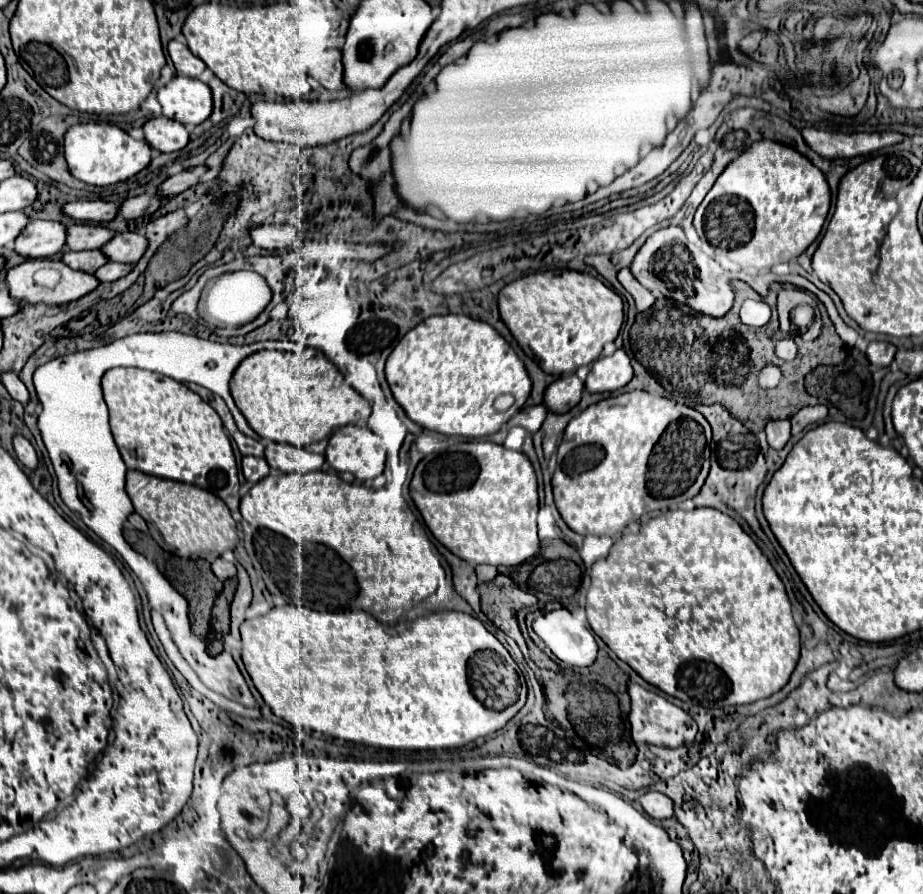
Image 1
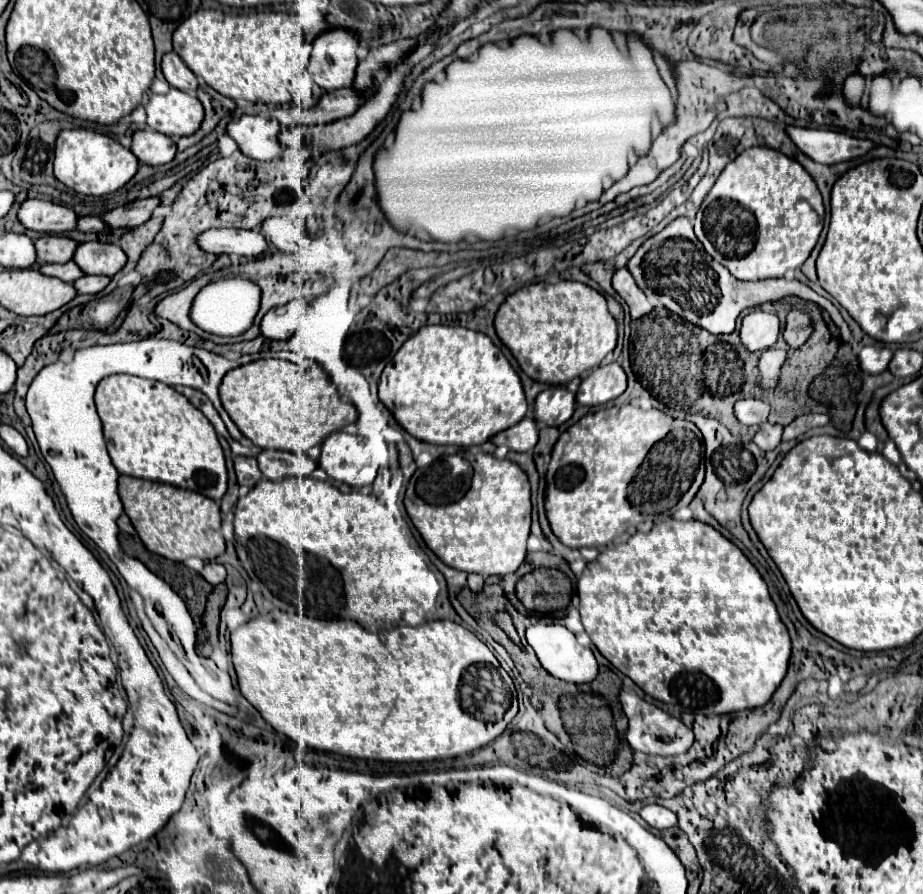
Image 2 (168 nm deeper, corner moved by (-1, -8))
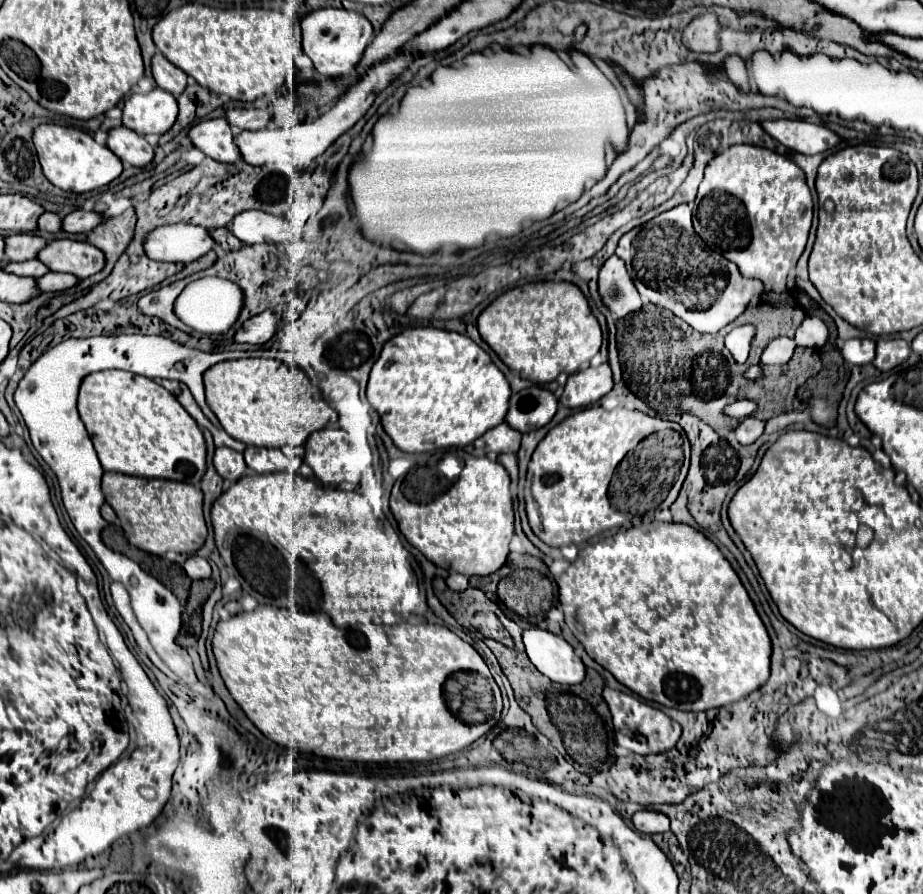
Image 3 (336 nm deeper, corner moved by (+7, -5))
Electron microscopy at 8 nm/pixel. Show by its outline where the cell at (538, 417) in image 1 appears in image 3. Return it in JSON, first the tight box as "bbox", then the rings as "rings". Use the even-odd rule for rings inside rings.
{"bbox":[473,423,522,457],"rings":[[[502,423],[494,429],[488,429],[488,433],[484,433],[480,441],[475,441],[473,445],[475,449],[486,449],[486,453],[496,457],[504,453],[518,453],[520,441],[522,433],[512,429],[508,423]]]}

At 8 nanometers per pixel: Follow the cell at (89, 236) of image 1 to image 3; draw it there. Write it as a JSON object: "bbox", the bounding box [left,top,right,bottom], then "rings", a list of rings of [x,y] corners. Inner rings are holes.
{"bbox":[6,233,48,261],"rings":[[[18,233],[6,237],[6,261],[28,261],[36,259],[36,255],[48,245],[48,241],[40,235]]]}

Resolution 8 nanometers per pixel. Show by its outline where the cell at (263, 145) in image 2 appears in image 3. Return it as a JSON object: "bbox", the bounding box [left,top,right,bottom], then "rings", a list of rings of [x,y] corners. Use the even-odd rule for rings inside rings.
{"bbox":[190,117,240,163],"rings":[[[226,117],[210,119],[194,125],[190,129],[190,139],[194,147],[202,149],[208,157],[224,163],[240,161],[240,149],[234,143],[234,133]]]}

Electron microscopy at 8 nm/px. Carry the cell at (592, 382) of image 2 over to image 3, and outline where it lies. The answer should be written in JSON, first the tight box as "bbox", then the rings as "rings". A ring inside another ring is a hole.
{"bbox":[560,363,614,409],"rings":[[[602,363],[598,367],[588,367],[586,371],[578,371],[568,377],[560,403],[572,409],[586,407],[590,403],[596,403],[606,393],[610,393],[612,387],[614,381],[608,363]]]}

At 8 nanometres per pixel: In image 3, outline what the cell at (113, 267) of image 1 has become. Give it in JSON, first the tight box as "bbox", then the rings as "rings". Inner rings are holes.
{"bbox":[38,271,80,291],"rings":[[[50,271],[38,279],[38,285],[42,291],[66,291],[78,283],[80,283],[78,277],[74,277],[70,273],[54,273],[54,271]]]}

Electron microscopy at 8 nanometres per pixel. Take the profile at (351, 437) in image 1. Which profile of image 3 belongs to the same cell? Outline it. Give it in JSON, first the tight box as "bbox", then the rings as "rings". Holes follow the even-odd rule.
{"bbox":[304,429,372,491],"rings":[[[320,429],[308,437],[304,447],[306,447],[304,463],[312,467],[314,475],[322,481],[323,485],[334,485],[334,483],[339,485],[342,482],[350,482],[357,485],[353,491],[358,489],[361,476],[368,469],[370,459],[372,459],[368,439],[348,435],[342,429]]]}

